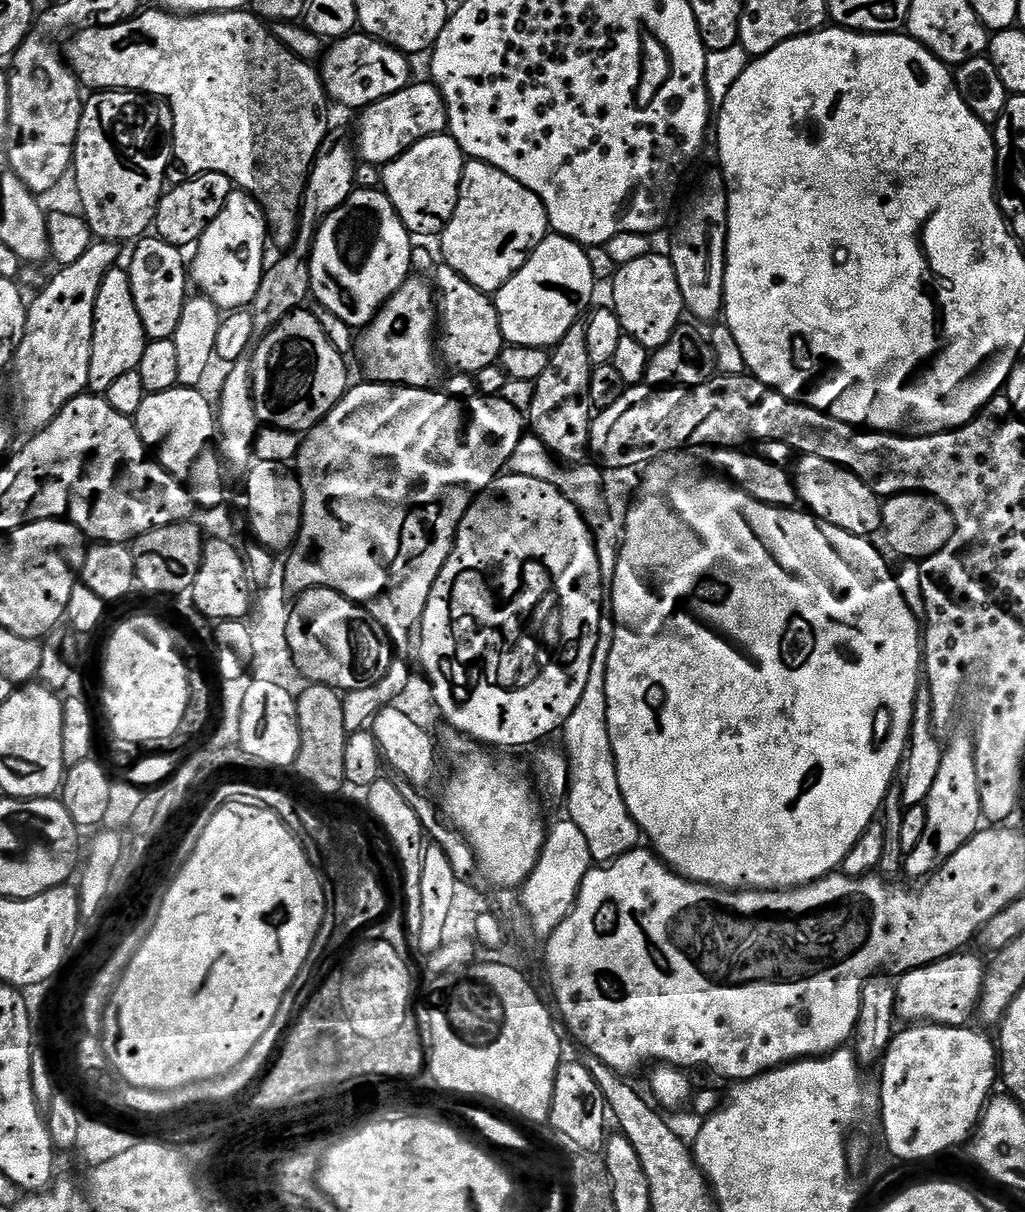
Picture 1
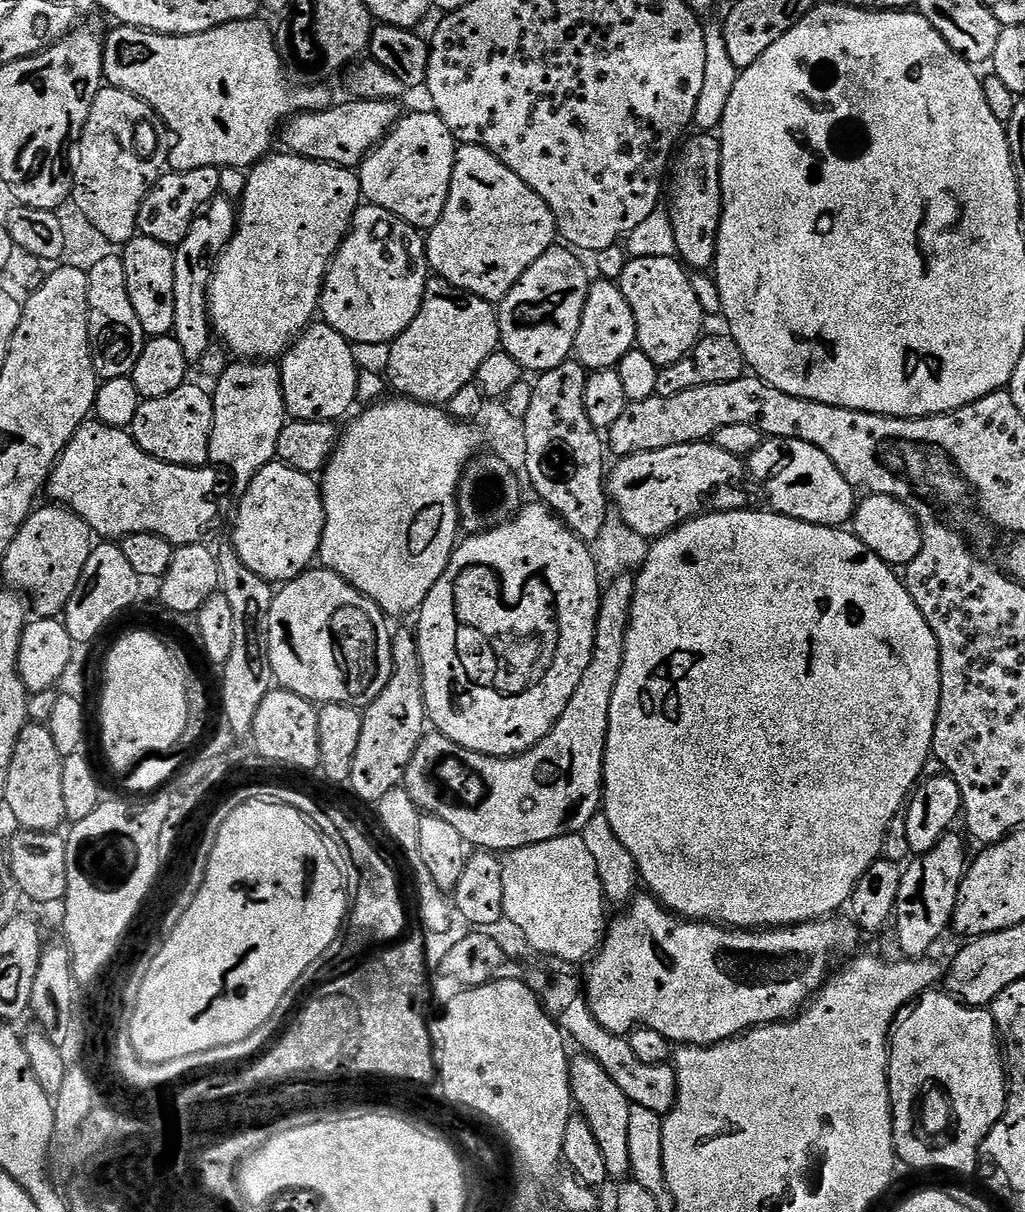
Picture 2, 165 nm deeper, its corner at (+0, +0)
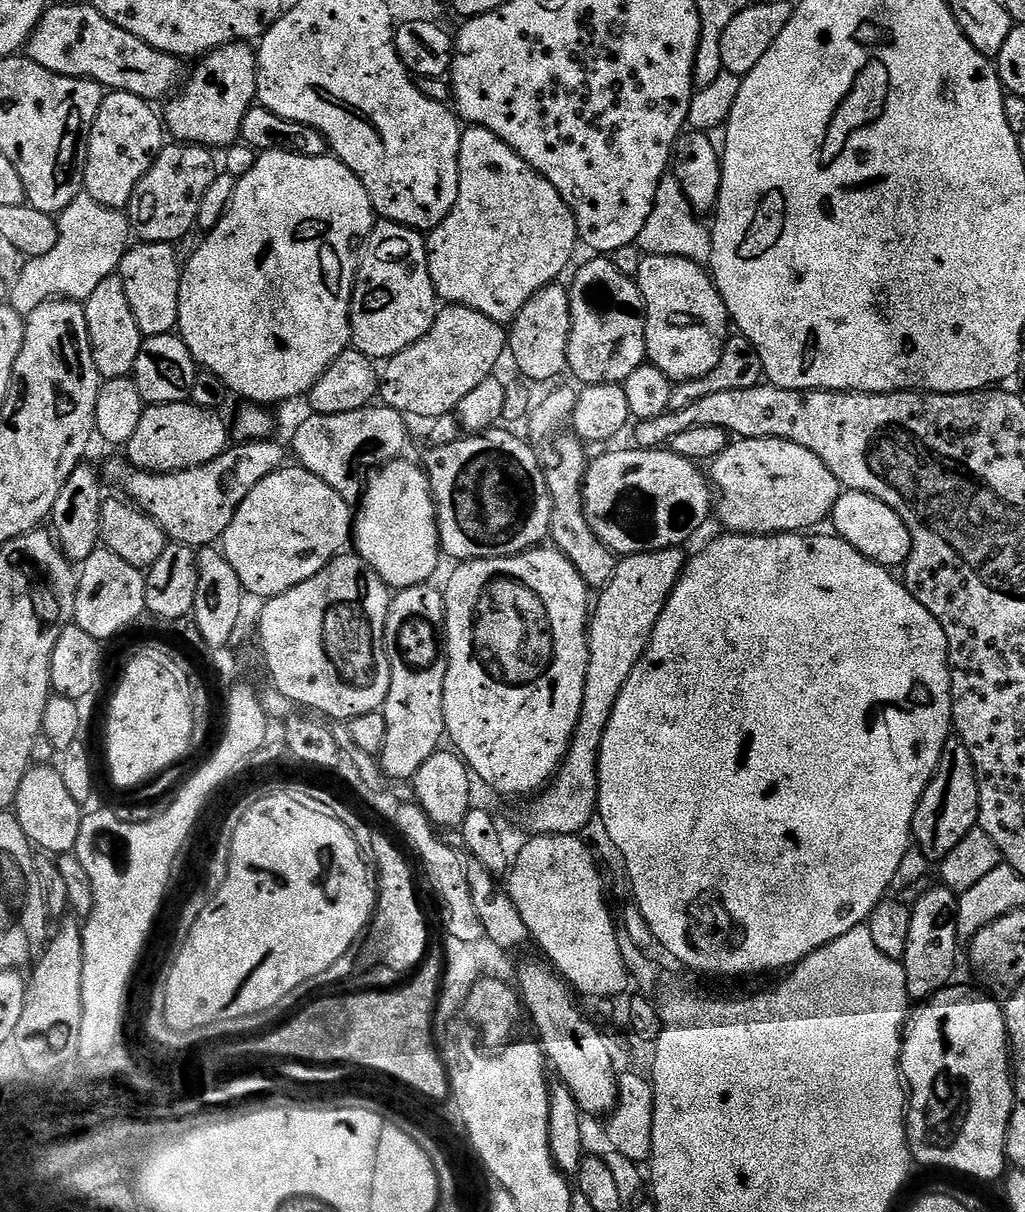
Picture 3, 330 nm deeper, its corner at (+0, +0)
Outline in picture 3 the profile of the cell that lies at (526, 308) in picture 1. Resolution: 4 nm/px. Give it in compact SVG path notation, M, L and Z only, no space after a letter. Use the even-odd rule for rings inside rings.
M553 282L538 290L522 306L522 310L511 321L506 344L510 356L520 367L519 375L527 380L557 379L565 375L568 367L568 339L570 338L570 298L563 283Z

